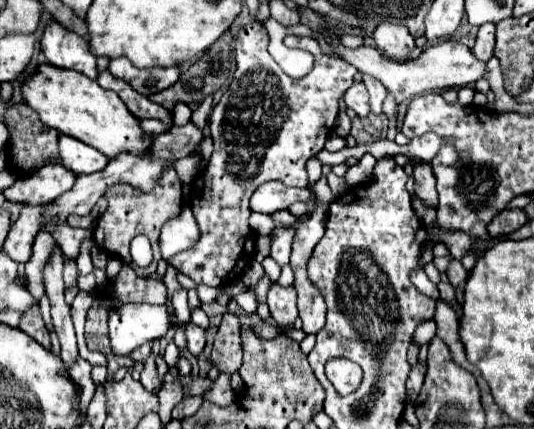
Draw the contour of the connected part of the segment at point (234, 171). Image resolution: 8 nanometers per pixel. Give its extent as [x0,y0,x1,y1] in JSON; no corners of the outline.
[169,23,357,287]

